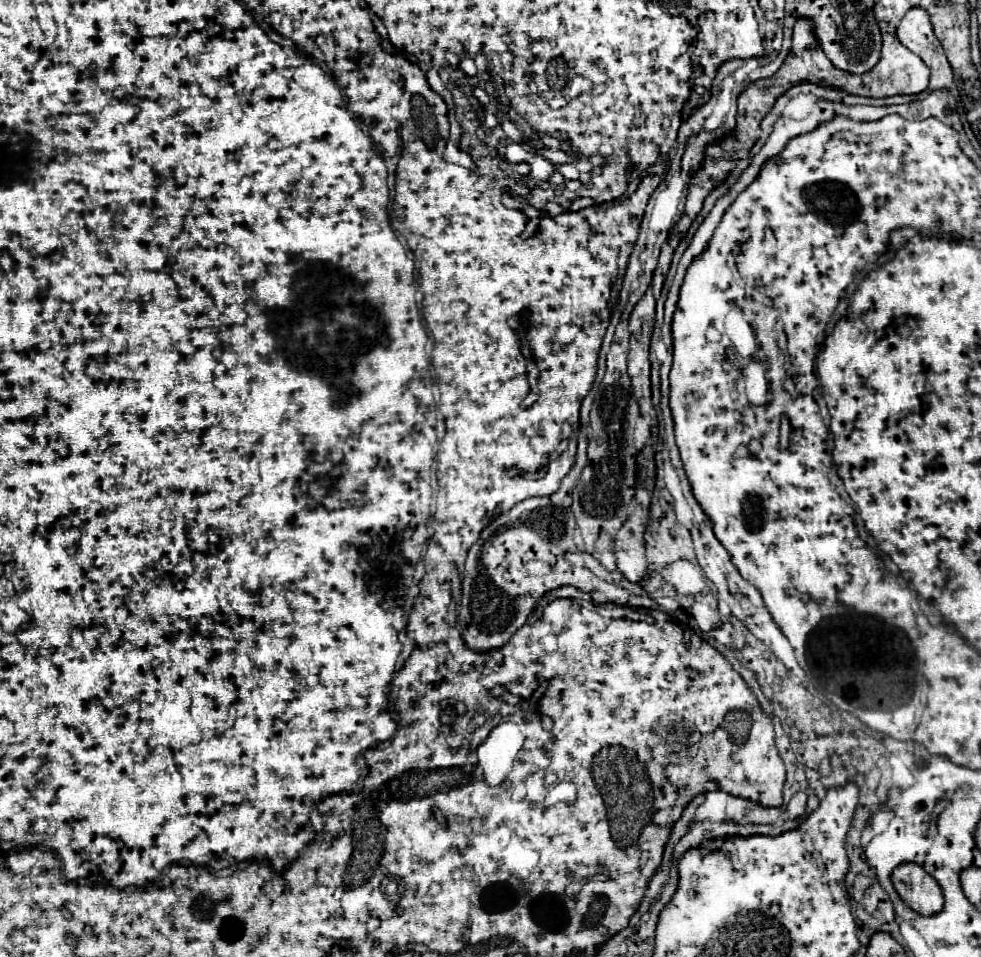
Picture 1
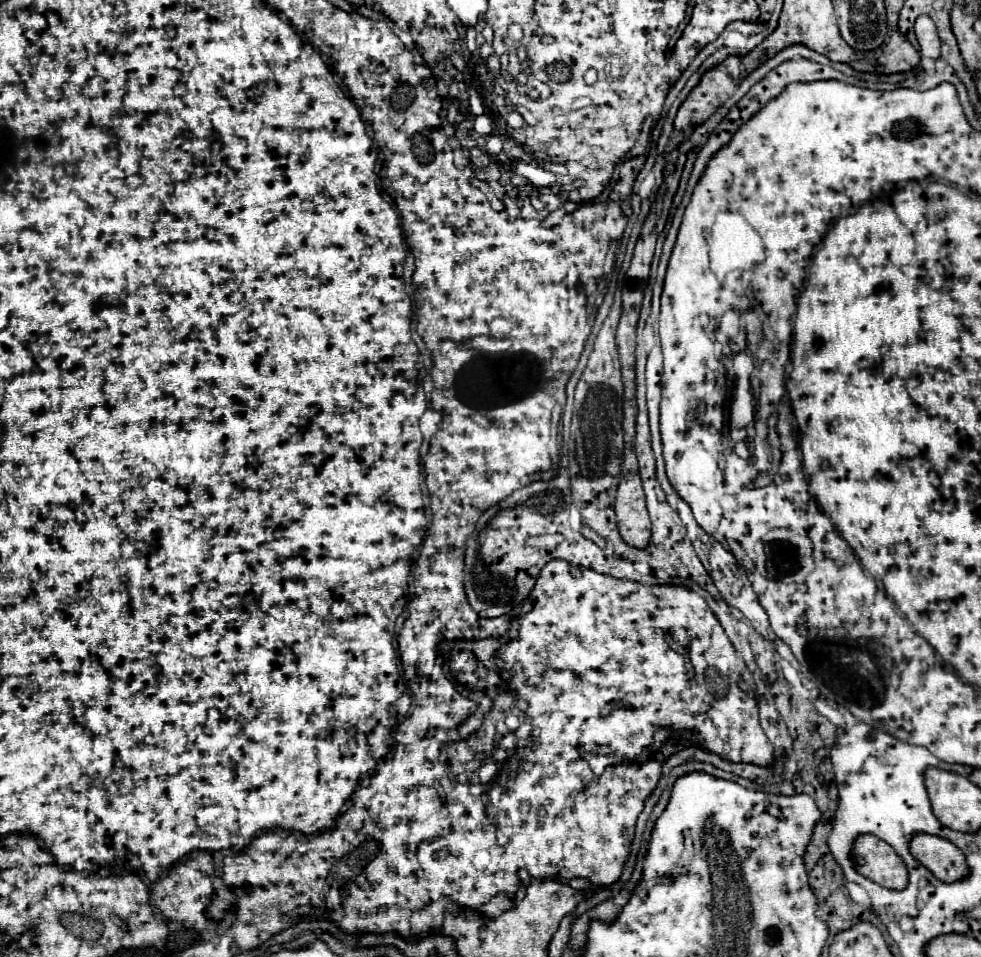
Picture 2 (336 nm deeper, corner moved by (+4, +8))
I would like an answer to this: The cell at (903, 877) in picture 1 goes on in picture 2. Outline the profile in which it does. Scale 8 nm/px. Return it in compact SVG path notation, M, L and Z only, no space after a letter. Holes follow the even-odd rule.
M860 835L856 839L852 861L858 873L886 889L900 891L908 885L908 871L902 857L874 835Z

